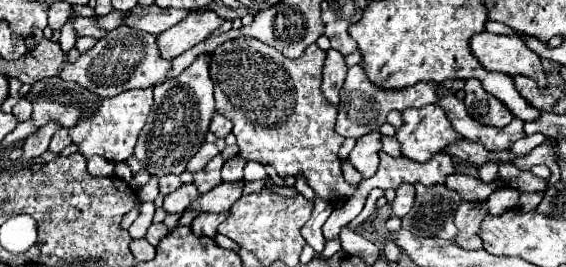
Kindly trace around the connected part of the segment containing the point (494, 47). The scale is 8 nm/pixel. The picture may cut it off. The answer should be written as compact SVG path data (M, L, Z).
M481 31L469 41L471 53L487 71L501 71L507 75L525 75L539 85L547 85L541 59L531 51L519 35L493 35Z

